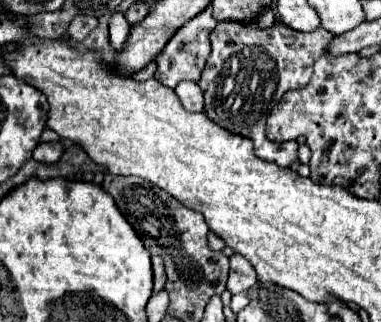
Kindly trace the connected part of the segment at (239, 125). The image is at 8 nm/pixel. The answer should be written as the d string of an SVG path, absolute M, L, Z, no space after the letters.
M219 22L217 28L211 32L211 56L207 60L207 66L203 70L203 76L199 80L199 86L205 94L205 114L225 130L245 136L253 142L255 154L267 162L275 162L277 166L291 166L297 160L297 142L271 142L265 136L265 120L271 112L271 108L285 96L289 90L299 90L309 84L313 74L313 64L319 56L325 54L327 44L331 42L331 34L323 28L317 28L315 32L295 32L287 28L285 24L275 24L269 30L261 30L255 22L241 24L241 22Z

